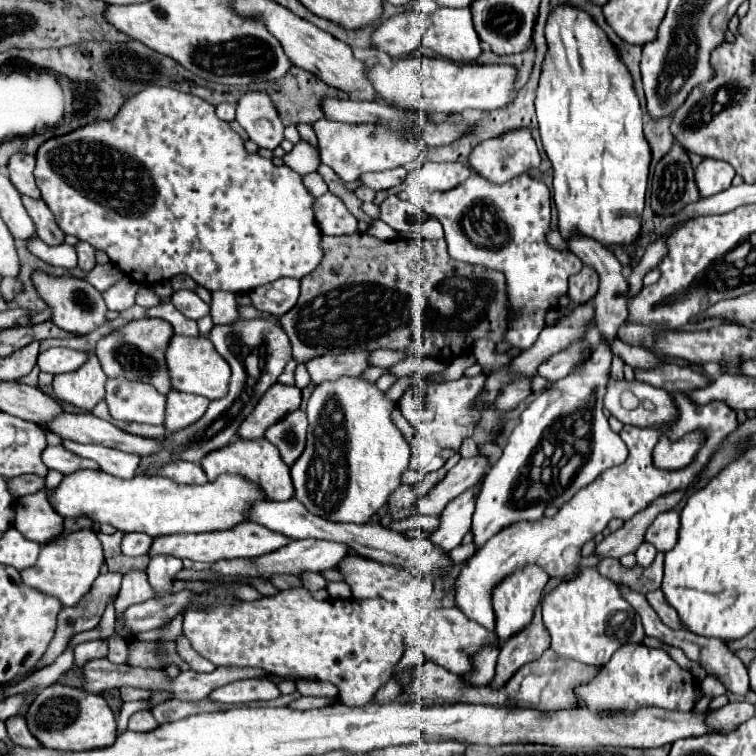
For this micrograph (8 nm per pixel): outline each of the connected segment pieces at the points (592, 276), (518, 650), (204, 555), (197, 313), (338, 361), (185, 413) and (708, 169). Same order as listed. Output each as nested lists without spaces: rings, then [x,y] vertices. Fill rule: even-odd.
[[[582,267],[578,275],[574,275],[568,283],[568,297],[576,305],[584,305],[594,299],[596,295],[596,273],[590,271],[590,267]]]
[[[542,599],[536,607],[530,625],[514,633],[512,639],[504,643],[496,661],[496,677],[492,679],[492,687],[502,687],[502,683],[506,683],[524,663],[538,659],[550,647],[550,635],[542,623],[540,607]]]
[[[240,523],[230,531],[216,531],[216,533],[196,533],[196,535],[188,535],[188,533],[178,533],[178,535],[164,535],[164,537],[156,537],[152,551],[148,553],[152,555],[172,555],[178,559],[192,559],[192,561],[202,561],[202,563],[216,563],[220,559],[234,559],[234,557],[260,557],[264,553],[272,553],[278,551],[280,547],[284,547],[290,539],[286,535],[278,535],[276,531],[270,531],[268,527],[260,525],[260,523]]]
[[[176,291],[172,295],[172,305],[176,305],[180,313],[184,313],[188,319],[194,319],[194,321],[210,313],[210,305],[204,303],[194,291]]]
[[[352,351],[352,353],[326,353],[314,357],[304,363],[310,381],[320,385],[324,381],[336,381],[340,377],[358,377],[368,367],[368,353],[366,351]]]
[[[170,391],[166,395],[166,419],[164,419],[166,431],[180,431],[182,427],[196,423],[206,413],[208,403],[210,401],[200,395]]]
[[[712,157],[702,159],[702,163],[694,171],[696,185],[698,185],[702,197],[712,197],[712,195],[728,189],[732,185],[734,175],[736,173],[732,171],[732,167],[728,163],[720,161],[720,159],[712,159]]]

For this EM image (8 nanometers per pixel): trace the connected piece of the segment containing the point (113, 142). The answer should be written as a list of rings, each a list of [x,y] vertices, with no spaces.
[[[148,87],[128,99],[118,115],[110,121],[98,121],[92,125],[86,125],[74,133],[68,133],[64,137],[54,137],[48,139],[36,153],[36,185],[42,193],[42,199],[50,207],[50,211],[56,217],[56,223],[60,229],[68,235],[76,235],[78,239],[90,243],[94,249],[106,251],[112,263],[116,263],[128,277],[132,277],[136,283],[160,283],[168,281],[174,275],[188,275],[192,277],[198,285],[206,287],[208,291],[230,291],[230,293],[248,293],[260,285],[272,283],[280,277],[294,277],[302,279],[304,275],[312,273],[318,263],[322,253],[320,247],[320,229],[316,225],[314,217],[314,197],[306,191],[302,185],[302,177],[288,169],[286,165],[276,167],[270,159],[264,159],[260,155],[250,155],[244,149],[244,141],[240,135],[226,123],[220,121],[214,113],[214,105],[206,103],[200,97],[180,93],[176,89],[168,87]]]

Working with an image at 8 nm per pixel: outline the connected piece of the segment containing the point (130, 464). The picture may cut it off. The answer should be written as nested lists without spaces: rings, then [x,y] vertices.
[[[66,443],[64,447],[70,449],[76,455],[82,455],[86,459],[96,461],[102,471],[122,477],[122,479],[132,479],[136,475],[136,469],[140,465],[140,457],[134,453],[124,453],[118,449],[110,447],[100,447],[100,445],[80,445],[80,443]]]

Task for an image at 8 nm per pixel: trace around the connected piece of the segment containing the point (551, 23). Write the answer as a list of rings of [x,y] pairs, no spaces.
[[[564,7],[548,19],[548,53],[536,97],[536,113],[544,151],[554,169],[554,203],[562,239],[590,237],[602,247],[632,245],[642,231],[642,211],[648,187],[652,151],[642,133],[642,109],[632,87],[632,77],[622,65],[616,47],[584,11]]]

